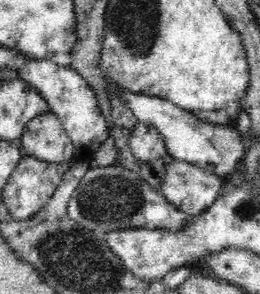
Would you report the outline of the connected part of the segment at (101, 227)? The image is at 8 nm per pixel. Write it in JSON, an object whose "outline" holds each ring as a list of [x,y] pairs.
{"outline":[[[117,164],[89,168],[78,188],[73,192],[67,215],[96,236],[114,229],[144,228],[178,234],[198,220],[196,213],[176,207],[166,193],[150,188],[136,173],[124,170]]]}

